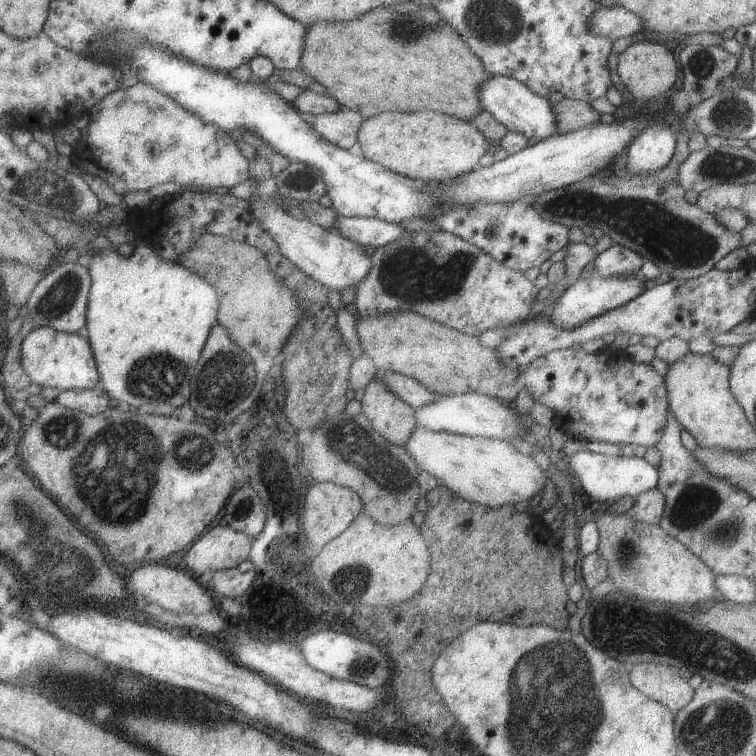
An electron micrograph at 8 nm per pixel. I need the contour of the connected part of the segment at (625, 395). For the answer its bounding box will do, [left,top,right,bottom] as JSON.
[523,348,668,449]

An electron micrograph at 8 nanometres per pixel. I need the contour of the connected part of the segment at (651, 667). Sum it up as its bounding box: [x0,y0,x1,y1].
[629,663,693,712]

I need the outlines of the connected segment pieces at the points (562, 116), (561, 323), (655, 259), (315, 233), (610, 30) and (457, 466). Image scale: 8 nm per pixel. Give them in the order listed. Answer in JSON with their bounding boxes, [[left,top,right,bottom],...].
[[552,99,600,134],[547,276,648,329],[533,127,740,279],[249,196,374,292],[589,7,645,42],[405,426,548,509]]

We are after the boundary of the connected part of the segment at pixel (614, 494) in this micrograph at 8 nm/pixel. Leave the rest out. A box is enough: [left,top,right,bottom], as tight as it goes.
[560,450,658,504]

